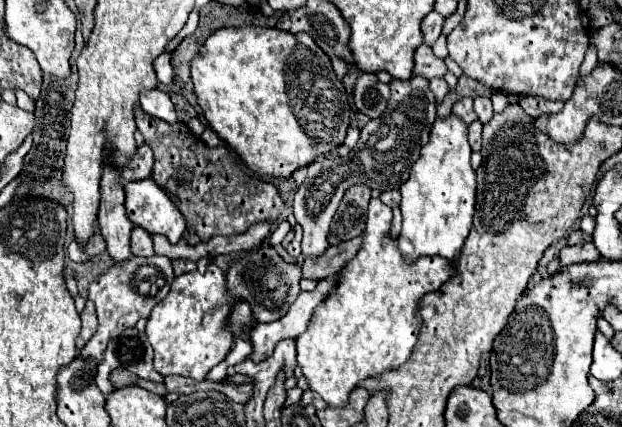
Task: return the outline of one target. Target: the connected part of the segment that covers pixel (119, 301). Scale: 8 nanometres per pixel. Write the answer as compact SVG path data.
M132 256L128 262L124 262L124 264L120 264L120 266L112 266L110 270L106 270L98 280L94 280L92 284L90 284L90 300L96 304L96 314L98 314L98 332L90 338L90 342L82 348L82 358L90 358L90 360L94 360L94 364L98 366L98 362L102 362L102 354L104 354L104 350L106 350L106 344L110 342L110 338L114 338L114 336L118 336L118 334L122 334L122 330L126 330L126 328L134 328L136 326L136 322L140 320L140 318L148 318L150 316L150 312L152 312L152 308L158 304L158 302L162 302L162 298L166 298L166 294L168 294L168 290L170 290L170 286L172 286L172 282L174 282L174 270L172 270L172 264L170 264L170 260L166 258L166 256L150 256L150 258L136 258L136 256Z

